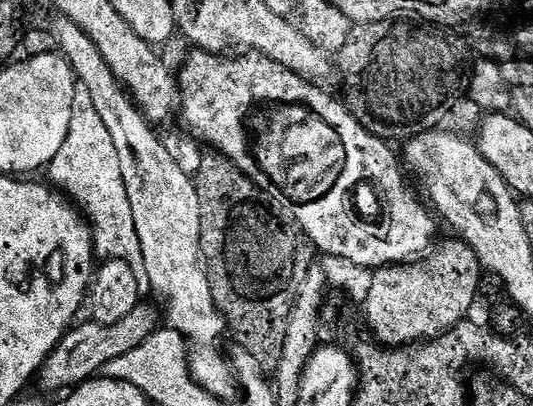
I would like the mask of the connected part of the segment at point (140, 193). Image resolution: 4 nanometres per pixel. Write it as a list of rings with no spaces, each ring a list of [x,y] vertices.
[[[59,19],[53,26],[57,49],[67,58],[71,68],[75,70],[78,84],[93,95],[93,105],[97,107],[109,135],[113,135],[113,147],[117,151],[117,159],[121,162],[121,179],[125,179],[125,191],[129,194],[129,207],[133,207],[133,224],[137,226],[137,239],[141,239],[141,255],[145,259],[145,271],[149,274],[149,289],[161,300],[167,301],[165,321],[170,328],[175,329],[187,338],[192,346],[211,345],[222,333],[228,332],[227,322],[219,314],[215,306],[213,291],[209,287],[207,270],[199,252],[199,236],[201,235],[201,203],[197,199],[197,191],[192,174],[186,173],[175,162],[175,157],[163,146],[150,121],[144,117],[138,105],[131,100],[131,94],[109,71],[109,63],[101,59],[101,51],[97,51],[97,43],[77,27],[77,23]]]

